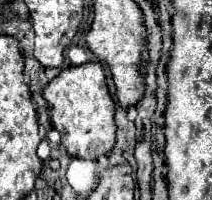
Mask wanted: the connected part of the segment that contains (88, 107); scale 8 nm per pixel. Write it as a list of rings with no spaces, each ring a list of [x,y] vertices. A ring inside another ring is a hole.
[[[83,63],[77,67],[63,69],[45,89],[43,99],[49,103],[51,125],[61,135],[61,145],[69,155],[81,159],[97,159],[115,145],[115,121],[113,101],[109,97],[107,81],[101,63]]]

